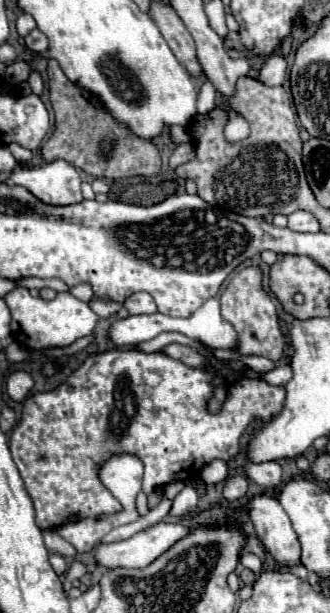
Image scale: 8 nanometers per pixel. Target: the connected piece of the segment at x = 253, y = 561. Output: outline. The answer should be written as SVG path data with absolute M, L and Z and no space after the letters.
M245 553L245 555L241 555L241 565L247 567L247 569L251 569L253 573L261 573L261 567L263 567L261 559L259 559L257 555L253 555L253 553Z

